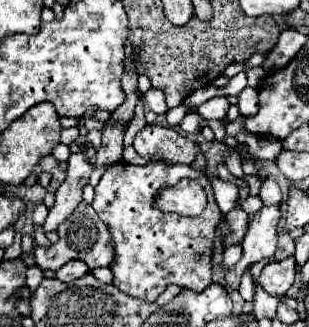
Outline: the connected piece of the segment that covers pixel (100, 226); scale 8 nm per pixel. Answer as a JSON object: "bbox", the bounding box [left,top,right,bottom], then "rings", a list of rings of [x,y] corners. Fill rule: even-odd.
{"bbox":[34,202,112,270],"rings":[[[80,202],[76,206],[76,210],[68,216],[68,220],[58,226],[56,232],[60,236],[56,244],[50,244],[46,248],[36,246],[36,250],[34,250],[34,260],[42,270],[58,270],[60,266],[64,266],[70,260],[82,260],[82,262],[86,262],[86,266],[90,270],[108,266],[112,262],[112,244],[110,244],[108,228],[104,226],[104,222],[98,218],[98,214],[94,212],[94,208],[90,204]]]}

